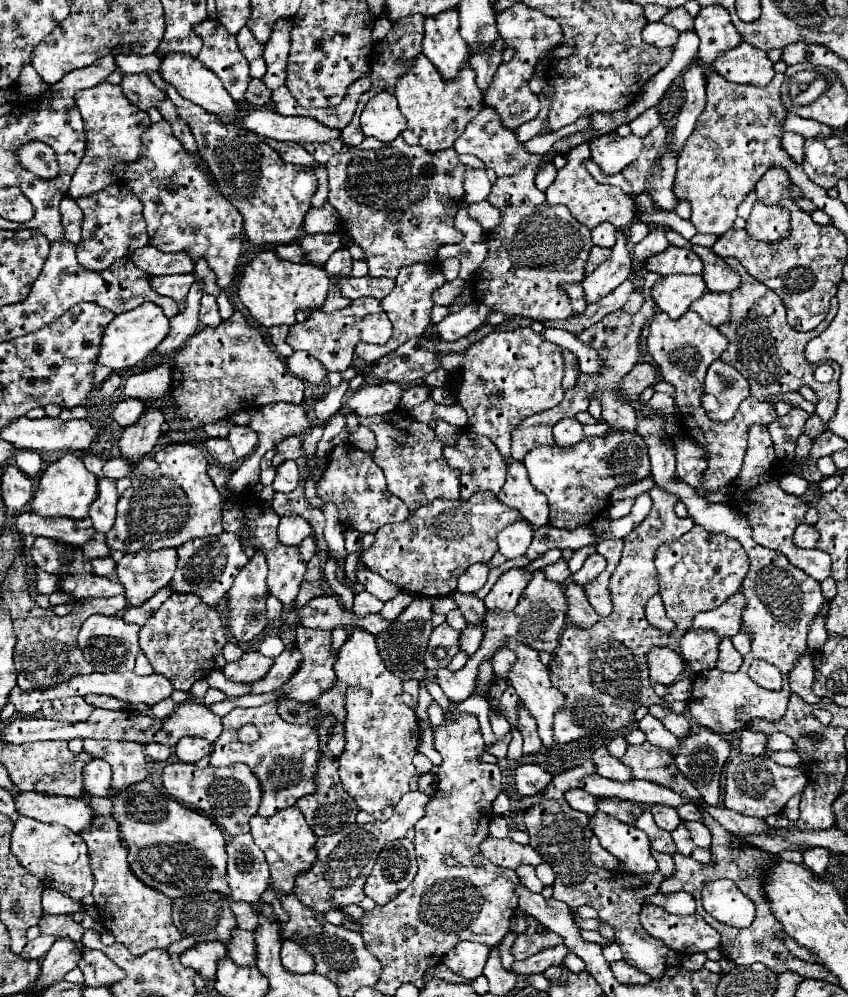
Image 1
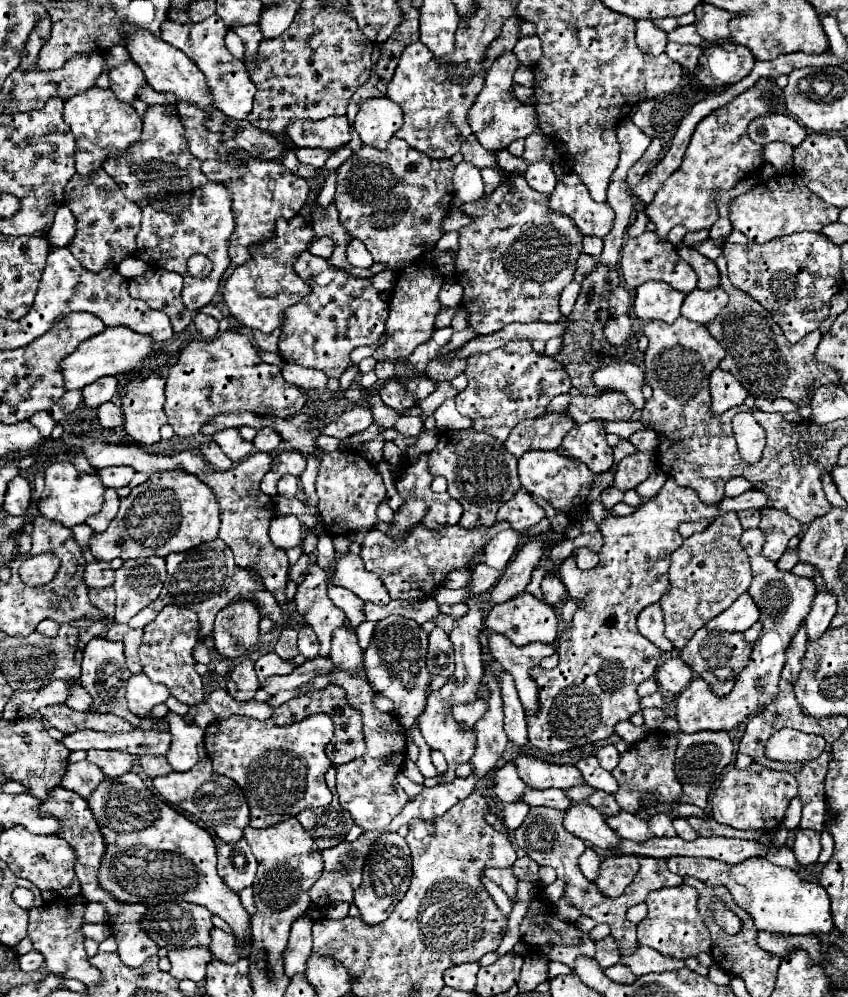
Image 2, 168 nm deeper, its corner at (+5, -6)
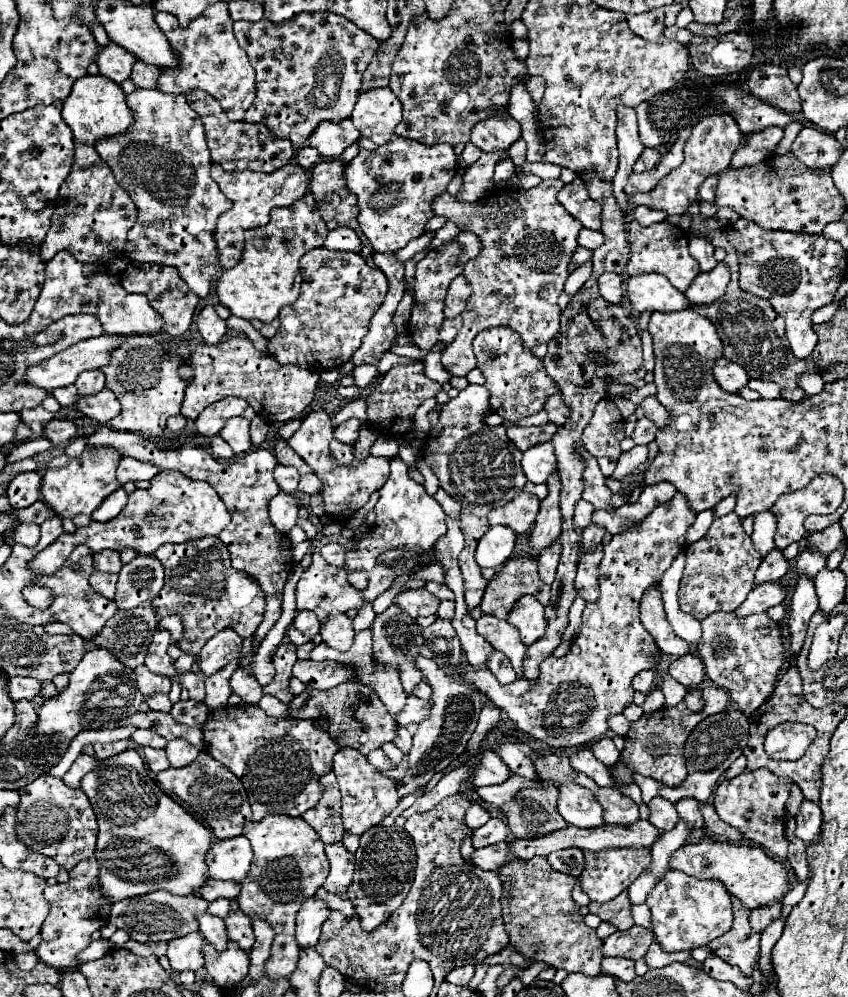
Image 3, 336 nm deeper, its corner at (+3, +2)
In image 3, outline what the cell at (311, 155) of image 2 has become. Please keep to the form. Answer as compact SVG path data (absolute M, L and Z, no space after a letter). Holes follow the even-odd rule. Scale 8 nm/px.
M302 147L296 155L296 165L302 167L304 171L310 171L310 167L314 167L316 163L320 163L320 155L318 151L314 151L314 147Z

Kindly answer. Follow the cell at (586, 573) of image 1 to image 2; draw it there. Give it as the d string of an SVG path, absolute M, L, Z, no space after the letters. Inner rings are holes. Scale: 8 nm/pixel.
M582 547L582 549L576 549L574 555L576 555L576 565L578 565L582 571L592 571L592 569L598 567L598 561L600 561L600 559L598 559L598 553Z

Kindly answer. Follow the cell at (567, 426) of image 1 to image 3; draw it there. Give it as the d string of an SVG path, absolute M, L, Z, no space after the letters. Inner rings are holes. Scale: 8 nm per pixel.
M602 399L594 409L592 421L586 425L582 433L582 443L596 457L604 477L610 477L616 469L616 461L622 453L620 449L622 439L624 419L614 401Z

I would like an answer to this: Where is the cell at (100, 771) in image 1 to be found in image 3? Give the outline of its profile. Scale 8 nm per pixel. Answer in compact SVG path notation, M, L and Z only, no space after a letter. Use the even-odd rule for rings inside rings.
M78 755L78 759L72 763L72 767L66 771L66 775L62 777L62 781L68 785L68 787L80 787L80 779L90 771L94 769L96 765L96 759L90 757L90 755Z

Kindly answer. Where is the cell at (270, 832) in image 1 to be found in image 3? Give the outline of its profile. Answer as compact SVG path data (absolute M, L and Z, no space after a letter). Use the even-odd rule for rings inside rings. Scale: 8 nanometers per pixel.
M270 813L258 823L246 821L244 835L252 843L254 863L250 867L250 875L246 875L248 881L240 881L238 905L248 917L262 917L274 927L276 939L272 945L272 955L266 961L266 975L270 979L290 977L296 969L300 953L294 937L296 913L302 901L314 895L328 875L324 843L302 817L288 817L280 813Z

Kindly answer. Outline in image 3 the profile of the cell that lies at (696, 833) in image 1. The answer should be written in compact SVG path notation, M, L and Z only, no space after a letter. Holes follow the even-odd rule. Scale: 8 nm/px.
M682 799L676 803L676 809L678 809L678 815L690 825L690 827L704 827L704 821L702 821L702 815L700 815L700 803L694 801L694 799Z

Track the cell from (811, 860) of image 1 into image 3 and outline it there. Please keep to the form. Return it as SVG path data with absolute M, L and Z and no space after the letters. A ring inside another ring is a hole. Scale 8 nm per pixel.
M802 801L800 811L796 815L796 837L800 837L804 843L814 843L820 837L820 805L818 803L810 803L810 801Z

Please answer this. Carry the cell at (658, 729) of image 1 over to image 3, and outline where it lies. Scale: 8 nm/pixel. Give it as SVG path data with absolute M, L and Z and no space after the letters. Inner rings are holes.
M610 715L608 719L608 727L616 733L616 735L626 735L628 733L628 727L630 727L630 721L626 721L624 715Z

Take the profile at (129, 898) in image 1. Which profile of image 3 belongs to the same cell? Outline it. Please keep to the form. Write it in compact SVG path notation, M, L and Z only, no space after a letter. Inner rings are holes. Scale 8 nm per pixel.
M44 773L18 793L20 803L16 807L16 837L28 851L56 859L66 871L94 855L98 825L90 801L82 789L70 789L62 779Z

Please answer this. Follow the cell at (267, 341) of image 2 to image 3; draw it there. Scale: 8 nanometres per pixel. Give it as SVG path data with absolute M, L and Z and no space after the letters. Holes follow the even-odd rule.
M274 319L272 323L262 323L262 321L250 321L252 323L252 327L262 335L262 337L266 337L266 339L270 339L276 331L278 331L278 319Z

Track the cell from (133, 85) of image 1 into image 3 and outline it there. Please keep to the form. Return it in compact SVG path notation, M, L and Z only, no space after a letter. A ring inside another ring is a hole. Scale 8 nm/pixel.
M108 43L106 47L98 49L96 65L100 69L100 75L112 79L114 83L122 83L124 79L130 77L132 65L134 65L134 55L126 51L124 47L118 47L114 43Z

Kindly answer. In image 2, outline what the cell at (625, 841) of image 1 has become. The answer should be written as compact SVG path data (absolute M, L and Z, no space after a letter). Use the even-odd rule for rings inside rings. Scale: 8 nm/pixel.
M572 803L572 807L566 811L564 827L572 835L578 835L580 839L606 851L616 851L620 843L620 835L608 827L604 815L586 803Z

